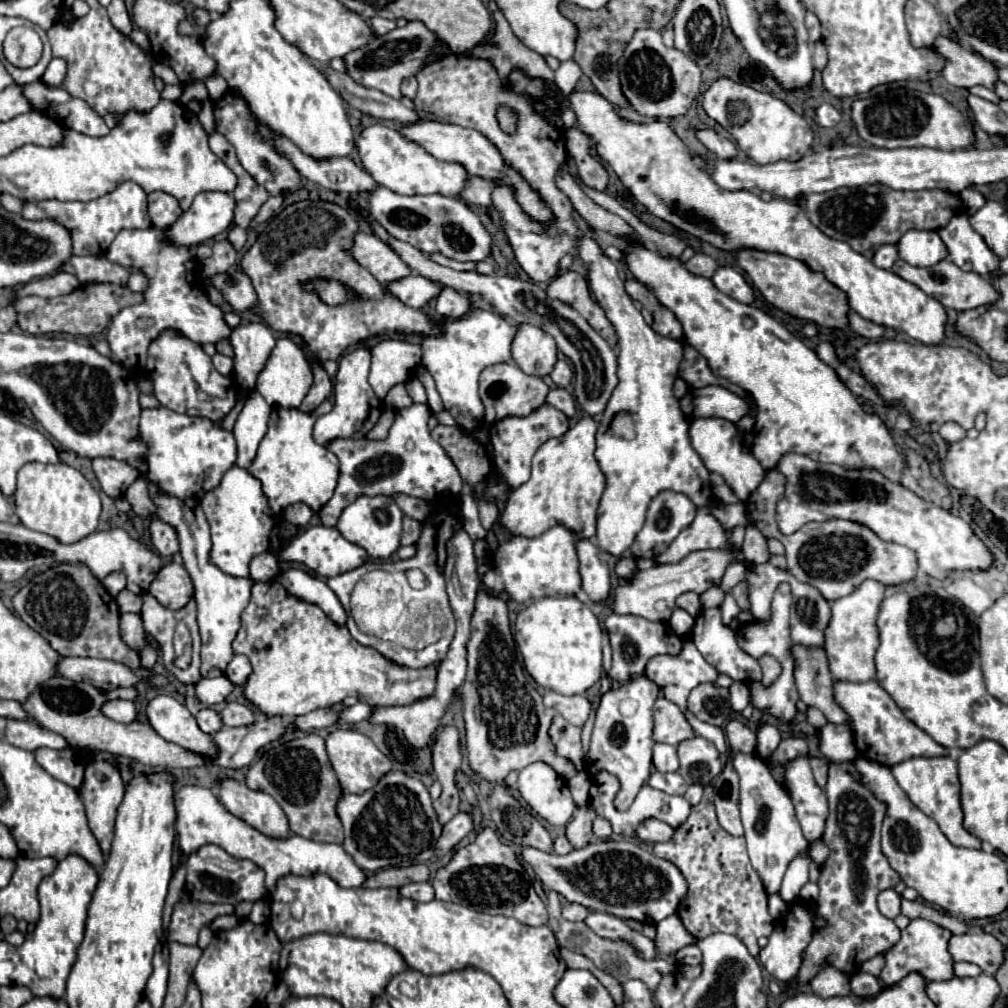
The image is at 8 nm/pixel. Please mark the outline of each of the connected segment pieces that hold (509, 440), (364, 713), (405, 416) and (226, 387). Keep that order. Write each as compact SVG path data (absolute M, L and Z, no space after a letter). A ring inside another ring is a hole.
M542 404L530 416L506 416L490 426L490 442L494 446L494 466L502 474L504 482L514 490L530 478L530 460L534 452L550 438L562 436L570 426L570 420L554 406Z
M358 702L356 706L344 708L344 710L338 712L336 724L338 724L338 726L342 726L342 724L346 724L346 722L348 722L348 724L356 724L356 722L360 722L360 720L366 720L368 716L370 716L370 706Z
M412 404L396 412L396 420L386 440L334 440L328 450L340 460L340 478L334 496L318 510L320 522L326 526L336 526L340 512L360 496L408 494L434 506L442 500L448 500L448 504L454 502L460 496L462 478L444 448L432 440L428 430L430 416L432 410L428 404Z
M160 332L148 348L148 376L154 382L154 396L164 408L170 408L188 416L206 416L220 420L234 408L236 402L236 380L216 372L212 358L202 350L200 344L182 336L180 332Z

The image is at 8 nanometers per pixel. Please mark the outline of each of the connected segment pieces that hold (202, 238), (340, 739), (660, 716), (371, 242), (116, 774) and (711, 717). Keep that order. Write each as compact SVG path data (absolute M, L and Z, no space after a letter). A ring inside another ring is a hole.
M202 192L194 198L190 210L166 228L166 238L174 246L194 248L232 226L236 200L226 192Z
M334 728L334 732L326 738L326 750L330 756L332 768L336 770L336 776L342 784L342 790L350 794L362 794L374 788L374 784L378 784L378 780L392 770L392 762L376 748L376 744L368 736L356 730Z
M660 696L654 704L654 740L666 742L672 746L678 746L682 740L694 738L694 730L690 728L686 716L680 712L680 708Z
M358 232L358 236L354 236L354 244L352 244L350 252L352 252L354 260L360 266L364 266L380 284L400 280L412 272L400 260L400 256L374 234Z
M94 758L90 762L86 762L86 770L84 770L84 780L78 788L78 796L86 806L86 816L88 816L88 824L92 834L96 836L102 852L108 856L110 852L110 844L114 838L114 820L116 820L116 810L122 802L124 796L124 782L120 778L120 770L114 762L104 760L104 758Z
M712 682L698 684L698 688L694 688L688 696L688 710L708 724L722 726L732 712L728 700L730 700L728 688L720 688Z

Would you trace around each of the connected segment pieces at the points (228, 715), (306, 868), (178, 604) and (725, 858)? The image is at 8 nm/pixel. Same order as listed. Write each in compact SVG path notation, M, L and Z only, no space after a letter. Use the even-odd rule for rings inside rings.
M228 702L228 706L220 712L224 726L246 726L254 724L254 712L246 704Z
M202 786L176 788L176 814L178 814L176 832L184 854L192 854L206 844L216 844L234 858L248 858L266 872L268 894L276 888L278 878L288 874L310 876L310 874L326 872L342 888L358 888L366 880L362 868L354 864L354 860L346 854L346 850L340 844L320 844L296 834L286 840L268 838L262 832L248 826L244 820L230 814L208 788L202 788Z
M170 562L160 568L158 576L148 588L148 594L152 594L162 606L170 610L180 610L192 598L194 586L186 568L182 564Z
M706 786L700 804L692 806L686 822L676 830L674 838L654 844L654 854L674 862L688 880L688 894L678 908L686 930L694 938L706 938L716 932L738 936L748 952L758 956L758 938L770 936L774 918L768 914L768 894L752 868L746 854L746 840L728 834L716 820L714 790Z

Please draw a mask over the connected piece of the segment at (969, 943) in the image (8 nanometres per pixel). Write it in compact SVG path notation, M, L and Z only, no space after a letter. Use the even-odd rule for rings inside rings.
M962 934L950 938L950 954L956 962L974 962L986 974L994 974L1004 962L1004 946L992 934Z

